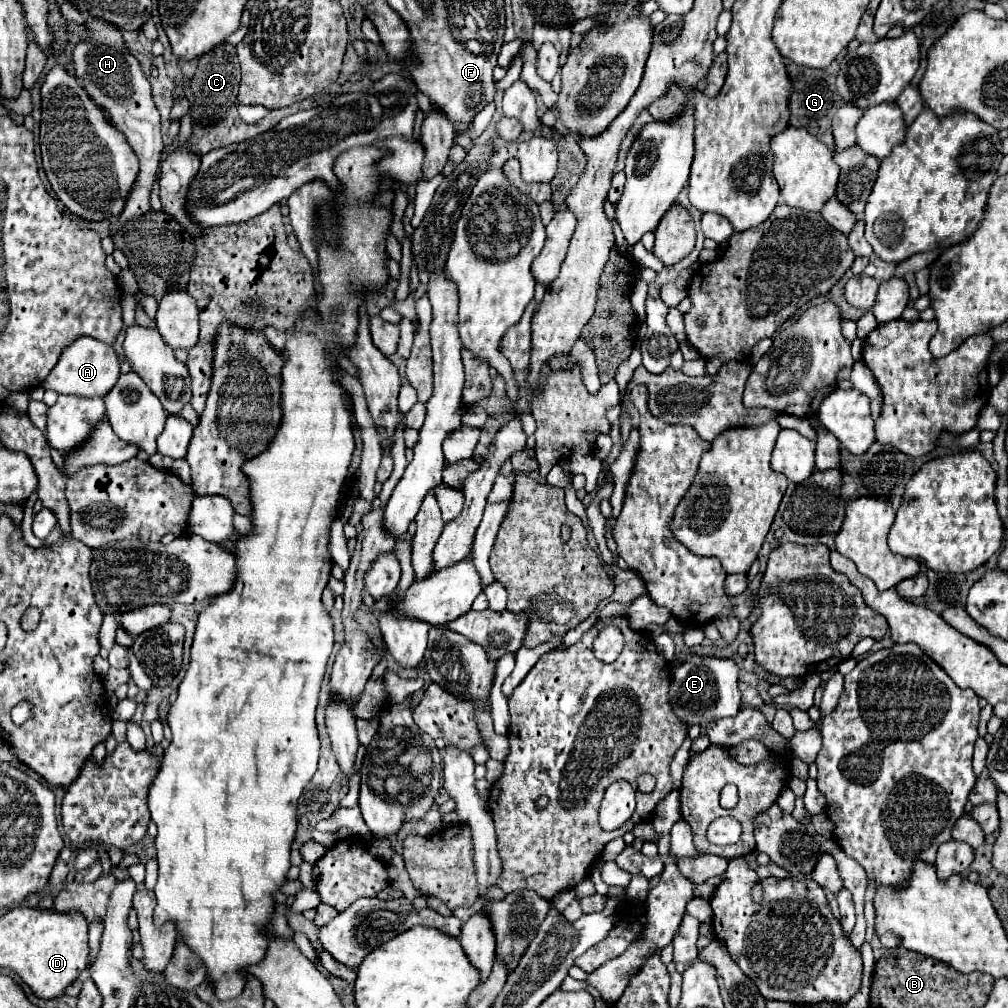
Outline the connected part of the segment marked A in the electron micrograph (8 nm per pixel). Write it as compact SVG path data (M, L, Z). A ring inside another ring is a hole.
M77 337L67 349L63 349L61 359L55 369L41 383L43 389L53 389L63 395L83 395L83 397L103 397L113 389L119 379L119 355L107 343L95 341L93 337Z

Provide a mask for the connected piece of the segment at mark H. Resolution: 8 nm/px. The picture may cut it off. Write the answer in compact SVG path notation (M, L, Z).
M87 17L85 19L85 35L83 41L79 41L73 49L73 67L75 77L79 85L89 93L89 97L107 111L113 125L127 137L131 149L139 157L139 177L135 181L135 189L131 191L125 211L121 213L117 221L110 224L111 232L120 229L131 217L138 217L147 213L149 207L149 195L151 195L151 183L159 169L159 153L163 149L163 137L159 129L159 111L153 103L151 95L151 83L145 77L141 63L131 55L129 47L125 45L125 39L117 25L111 25L109 21Z

